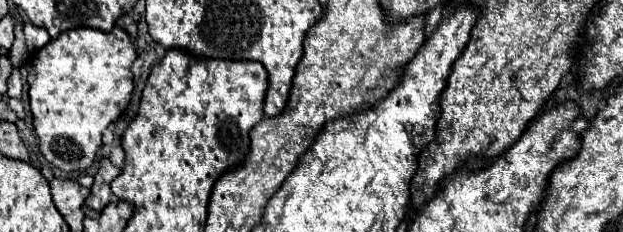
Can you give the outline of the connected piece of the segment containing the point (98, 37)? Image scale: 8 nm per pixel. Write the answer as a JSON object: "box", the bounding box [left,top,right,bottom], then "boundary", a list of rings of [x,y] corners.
{"box":[25,27,135,171],"boundary":[[[77,27],[71,31],[63,31],[63,35],[59,35],[57,39],[51,39],[25,63],[33,127],[39,137],[39,149],[49,163],[63,171],[83,171],[93,165],[95,153],[101,145],[101,133],[123,113],[131,99],[131,65],[135,59],[135,47],[125,29],[113,27],[105,33],[91,27]]]}

